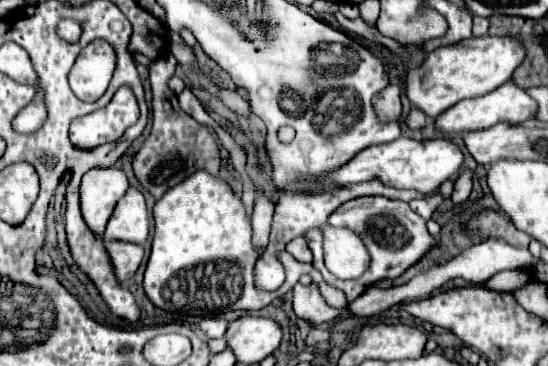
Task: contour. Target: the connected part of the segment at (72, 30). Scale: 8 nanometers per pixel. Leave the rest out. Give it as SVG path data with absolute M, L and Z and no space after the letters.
M71 19L59 21L59 25L57 25L57 35L59 35L61 39L65 39L67 43L77 43L79 37L81 37L81 25L79 25L77 21L71 21Z

